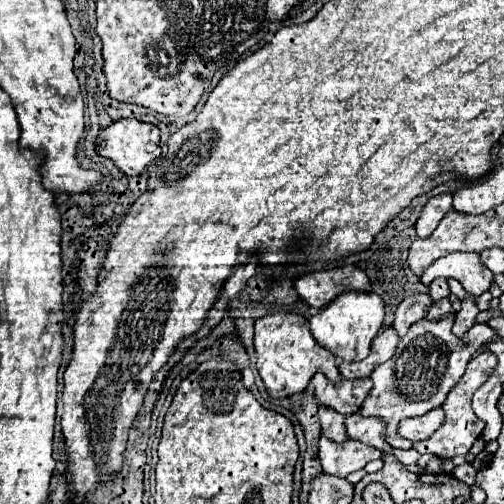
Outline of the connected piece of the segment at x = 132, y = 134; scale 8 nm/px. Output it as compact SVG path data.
M120 119L106 127L96 137L96 155L110 159L124 175L142 173L152 161L160 157L160 131L150 123L142 123L138 119Z

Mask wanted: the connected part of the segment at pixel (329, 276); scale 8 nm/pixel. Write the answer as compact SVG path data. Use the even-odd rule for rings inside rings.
M354 265L314 271L294 283L298 295L314 309L324 309L336 295L346 291L370 291L366 273Z

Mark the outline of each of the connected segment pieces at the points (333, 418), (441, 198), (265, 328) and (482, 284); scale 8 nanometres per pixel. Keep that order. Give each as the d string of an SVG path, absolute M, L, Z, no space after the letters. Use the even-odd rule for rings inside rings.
M320 407L320 409L318 409L318 419L320 419L320 425L322 425L322 435L324 435L324 437L330 437L330 441L334 441L334 443L346 441L344 415L334 413L332 409Z
M444 193L444 195L438 195L438 197L432 197L422 213L420 213L420 219L416 221L416 235L420 239L426 239L432 235L432 231L438 227L438 223L442 221L442 217L452 209L452 195Z
M278 311L278 313L258 319L254 325L254 331L256 331L256 335L254 335L256 369L264 381L264 387L270 397L284 399L294 393L302 393L316 373L324 373L326 379L334 385L338 385L338 381L342 381L342 377L338 373L336 357L330 351L318 347L314 337L310 335L308 323L302 315Z
M450 253L446 257L440 257L424 271L420 279L424 285L430 285L436 277L458 279L462 287L474 297L474 301L484 291L490 291L494 283L492 271L480 263L478 253Z

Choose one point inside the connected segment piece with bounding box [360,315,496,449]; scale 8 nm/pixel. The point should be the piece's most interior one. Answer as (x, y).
(429, 360)

